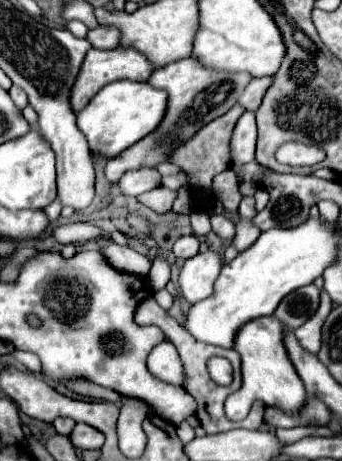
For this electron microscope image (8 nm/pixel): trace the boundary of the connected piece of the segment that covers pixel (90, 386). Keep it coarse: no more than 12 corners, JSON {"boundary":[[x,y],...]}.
{"boundary":[[69,381],[67,387],[79,395],[119,401],[119,393],[89,381]]}

